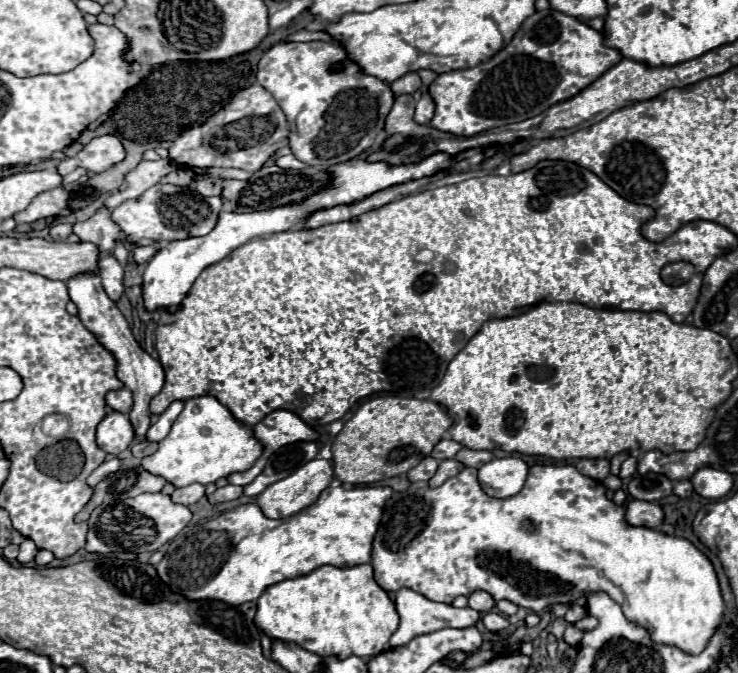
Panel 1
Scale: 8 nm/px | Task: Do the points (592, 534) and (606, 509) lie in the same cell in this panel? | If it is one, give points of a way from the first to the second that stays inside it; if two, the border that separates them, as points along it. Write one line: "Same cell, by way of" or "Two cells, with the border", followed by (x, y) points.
Same cell, by way of (608, 522)

